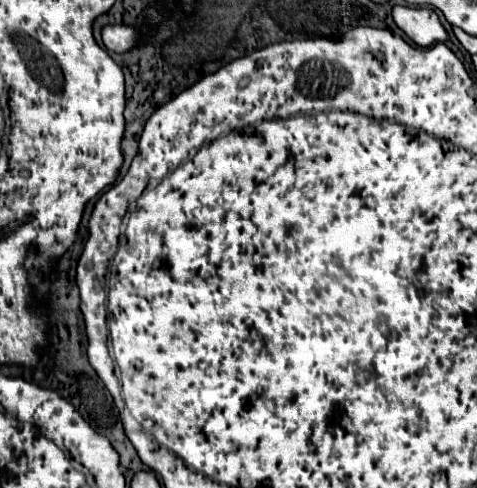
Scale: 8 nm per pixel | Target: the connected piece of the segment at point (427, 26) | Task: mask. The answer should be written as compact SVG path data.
M394 5L392 17L396 25L418 45L430 47L438 41L446 41L448 33L442 27L436 11L432 7L408 7L408 5Z

